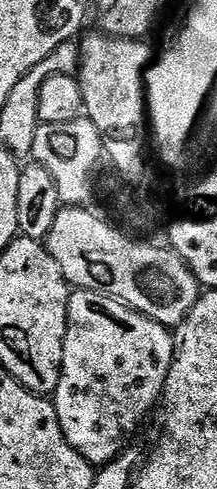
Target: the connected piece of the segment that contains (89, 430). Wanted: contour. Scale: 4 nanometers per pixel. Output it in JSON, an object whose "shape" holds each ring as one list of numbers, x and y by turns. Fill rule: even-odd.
{"shape":[[73,289,69,294,69,325,65,328,65,340,63,341,61,378,57,384,57,392,52,394,51,397,53,406,57,409,59,423,63,427,63,435,67,439,67,443,71,443,71,447,75,451,79,451,79,455,83,455,83,459,87,459,89,464,94,467,107,465,128,450,131,445,129,440,140,431,141,424,145,421,145,416,147,416,156,405,158,408,159,402,162,400,165,392,167,375,171,371,172,362,173,333,170,332,166,326,161,325,157,321,153,321,150,317,145,317,141,313,135,312,130,305,123,304,118,298,108,297,106,293,96,293,90,289]]}

